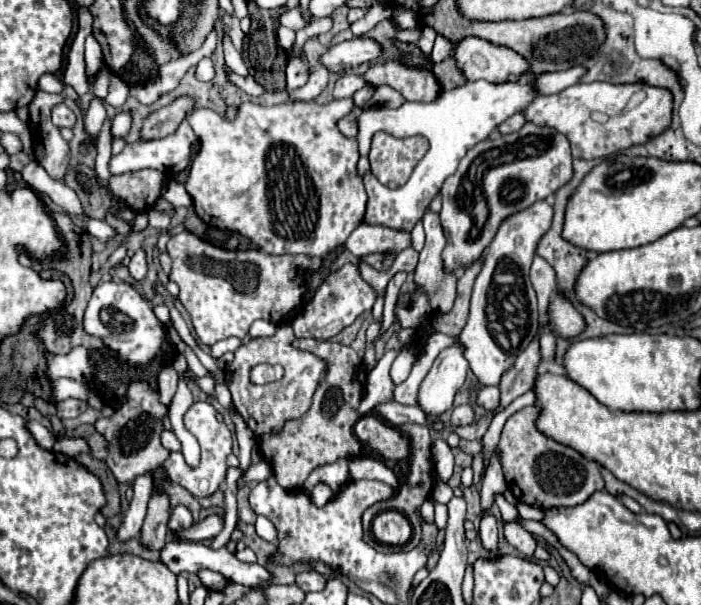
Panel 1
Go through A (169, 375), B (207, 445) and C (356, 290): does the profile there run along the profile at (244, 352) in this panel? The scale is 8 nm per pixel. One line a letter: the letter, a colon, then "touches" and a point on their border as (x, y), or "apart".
A: apart
B: apart
C: touches (292, 330)

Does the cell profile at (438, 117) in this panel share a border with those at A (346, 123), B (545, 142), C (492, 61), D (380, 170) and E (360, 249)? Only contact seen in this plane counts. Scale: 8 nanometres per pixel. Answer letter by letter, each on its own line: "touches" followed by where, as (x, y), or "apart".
A: touches (356, 122)
B: touches (460, 161)
C: touches (488, 81)
D: touches (397, 136)
E: touches (386, 226)

